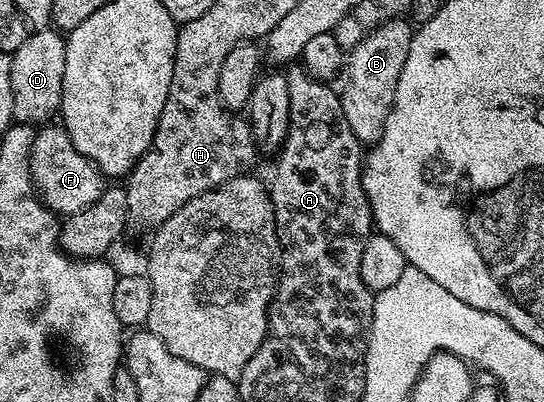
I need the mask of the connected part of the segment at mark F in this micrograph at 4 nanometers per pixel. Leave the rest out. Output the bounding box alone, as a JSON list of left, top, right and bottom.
[30,123,106,215]

